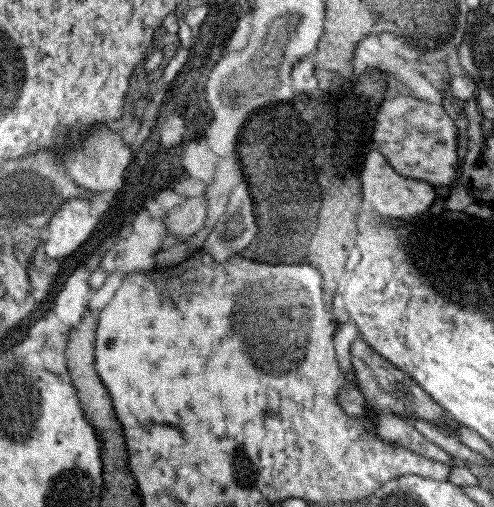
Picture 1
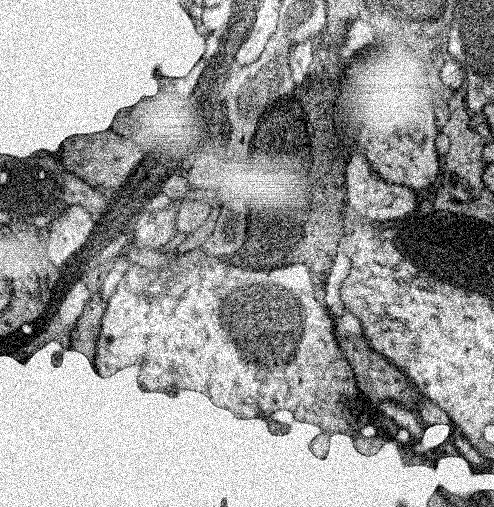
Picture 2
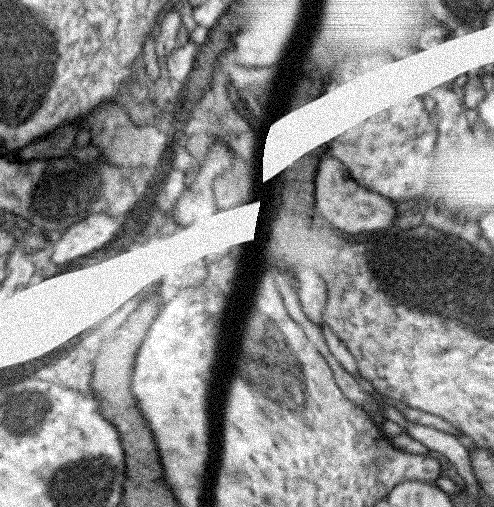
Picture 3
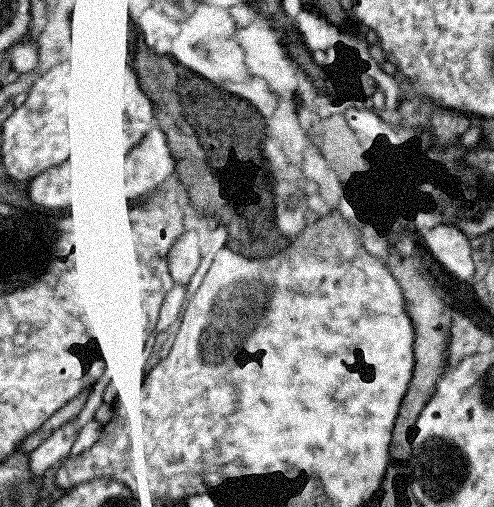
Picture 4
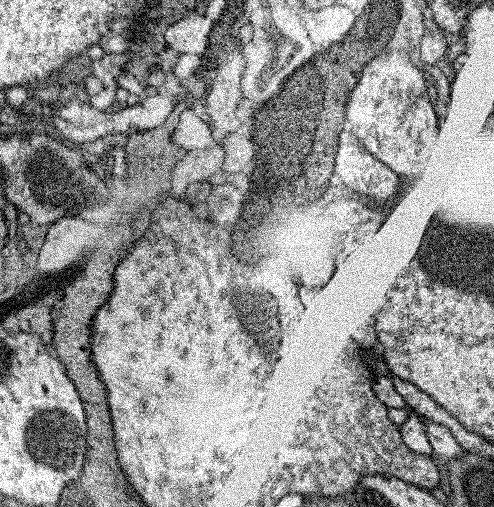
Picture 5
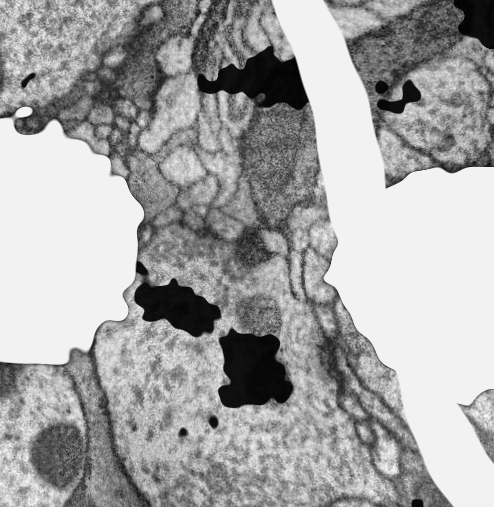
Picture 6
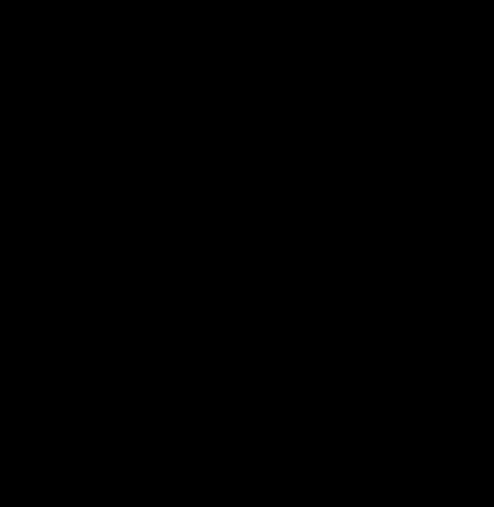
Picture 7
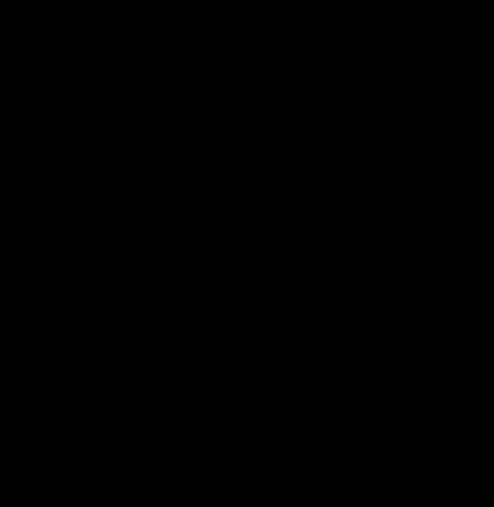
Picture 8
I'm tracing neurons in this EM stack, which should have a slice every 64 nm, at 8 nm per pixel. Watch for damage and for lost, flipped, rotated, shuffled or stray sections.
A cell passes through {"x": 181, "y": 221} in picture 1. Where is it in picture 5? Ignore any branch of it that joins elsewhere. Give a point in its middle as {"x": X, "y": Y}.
{"x": 200, "y": 164}

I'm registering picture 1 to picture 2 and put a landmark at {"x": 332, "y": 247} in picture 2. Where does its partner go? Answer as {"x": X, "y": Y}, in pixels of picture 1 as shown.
{"x": 344, "y": 242}

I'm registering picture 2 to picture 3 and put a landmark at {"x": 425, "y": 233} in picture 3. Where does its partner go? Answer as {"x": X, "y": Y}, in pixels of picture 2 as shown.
{"x": 442, "y": 215}

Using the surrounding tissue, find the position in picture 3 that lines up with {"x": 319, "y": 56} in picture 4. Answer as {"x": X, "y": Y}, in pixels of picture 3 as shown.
{"x": 204, "y": 38}

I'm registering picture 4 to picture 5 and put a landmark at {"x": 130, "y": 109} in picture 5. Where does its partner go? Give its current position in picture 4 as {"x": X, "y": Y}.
{"x": 374, "y": 121}

